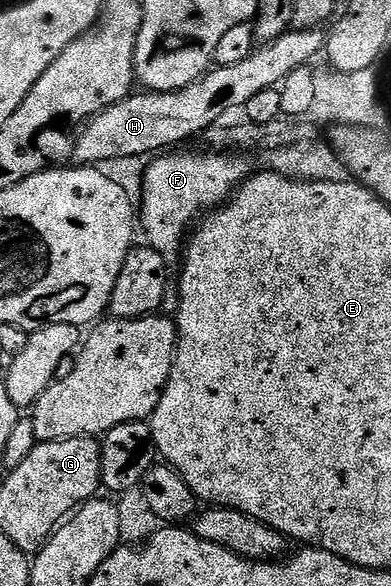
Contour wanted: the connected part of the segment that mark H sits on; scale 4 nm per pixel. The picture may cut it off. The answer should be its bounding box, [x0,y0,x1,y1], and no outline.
[72,28,324,166]

